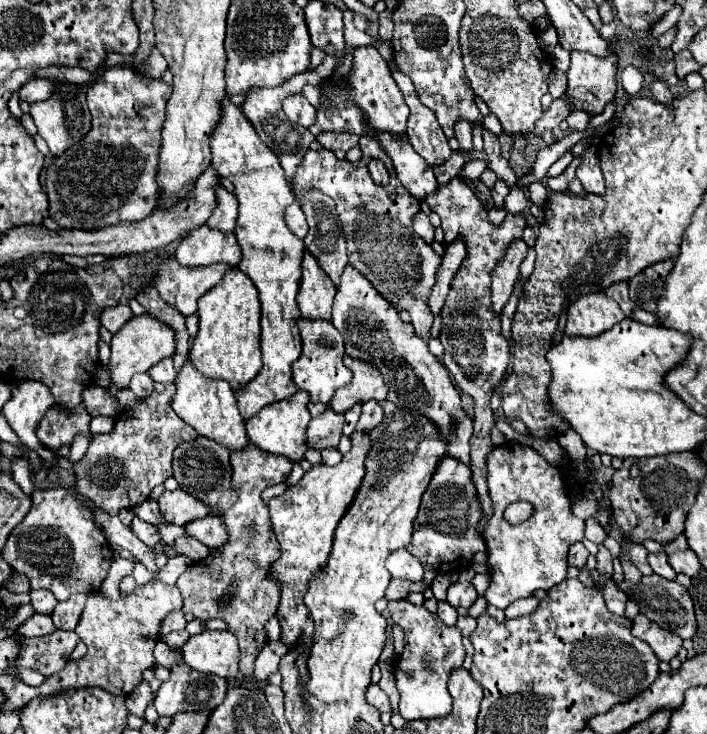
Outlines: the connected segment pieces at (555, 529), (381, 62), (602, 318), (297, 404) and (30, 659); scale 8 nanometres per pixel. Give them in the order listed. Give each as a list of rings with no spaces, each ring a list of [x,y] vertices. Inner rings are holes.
[[[504,444],[496,446],[488,452],[486,456],[486,468],[488,468],[488,492],[492,500],[494,514],[486,522],[486,528],[482,532],[484,542],[486,542],[486,554],[488,554],[488,572],[490,572],[490,586],[484,594],[484,598],[494,604],[496,608],[504,610],[508,604],[520,598],[530,598],[536,590],[550,590],[552,586],[560,584],[566,578],[568,570],[568,546],[584,540],[584,520],[576,518],[570,510],[570,498],[566,492],[566,486],[562,482],[562,476],[558,468],[548,464],[536,450],[520,444]],[[516,500],[526,500],[534,506],[534,516],[528,518],[526,522],[512,526],[502,518],[502,512],[510,502]]]
[[[362,46],[354,50],[354,64],[352,74],[348,78],[348,84],[352,84],[354,102],[362,108],[364,120],[374,130],[386,130],[386,132],[406,132],[406,120],[408,120],[408,106],[402,100],[402,92],[398,92],[398,86],[394,80],[390,80],[390,70],[386,60],[380,56],[380,52],[374,46]]]
[[[604,292],[584,294],[568,306],[564,332],[570,336],[598,336],[624,320],[624,312]]]
[[[298,390],[294,396],[262,408],[262,412],[258,412],[250,420],[246,420],[246,430],[248,430],[250,442],[254,446],[262,448],[264,452],[280,454],[280,456],[286,456],[294,462],[300,462],[304,458],[304,452],[308,450],[306,428],[312,418],[308,412],[308,404],[310,404],[310,396],[304,390]]]
[[[56,630],[50,636],[22,638],[20,656],[10,666],[10,670],[24,666],[34,668],[44,676],[52,676],[54,672],[60,672],[66,666],[78,642],[80,638],[74,630]]]

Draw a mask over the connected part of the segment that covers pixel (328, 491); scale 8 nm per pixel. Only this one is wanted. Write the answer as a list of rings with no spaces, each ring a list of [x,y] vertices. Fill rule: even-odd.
[[[352,432],[350,442],[350,452],[346,452],[336,466],[312,466],[312,470],[308,470],[296,486],[290,486],[282,496],[276,496],[268,502],[272,526],[282,546],[282,556],[278,562],[274,562],[272,576],[282,582],[278,618],[282,622],[282,642],[286,642],[286,646],[294,646],[300,640],[306,644],[310,618],[306,616],[304,594],[310,588],[310,576],[326,564],[334,530],[354,502],[354,496],[366,474],[364,460],[370,452],[368,432]]]

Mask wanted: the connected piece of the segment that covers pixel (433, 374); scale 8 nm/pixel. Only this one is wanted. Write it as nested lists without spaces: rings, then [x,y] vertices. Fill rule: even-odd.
[[[348,266],[342,274],[338,292],[334,296],[334,306],[332,306],[332,324],[342,332],[344,344],[346,344],[346,354],[350,358],[358,358],[364,362],[374,364],[386,386],[388,386],[388,398],[396,406],[404,406],[410,410],[418,410],[424,416],[430,416],[438,428],[446,430],[450,426],[450,420],[458,416],[458,432],[454,432],[454,444],[448,448],[448,456],[462,460],[468,464],[470,460],[470,436],[472,436],[472,420],[462,408],[460,394],[454,388],[446,368],[442,362],[430,354],[426,342],[416,336],[414,326],[408,322],[410,314],[402,310],[398,314],[396,308],[388,300],[380,296],[380,292],[354,268]]]

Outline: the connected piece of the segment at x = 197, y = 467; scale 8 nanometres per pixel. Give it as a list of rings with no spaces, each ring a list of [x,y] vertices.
[[[198,438],[196,442],[188,446],[180,446],[174,452],[174,478],[178,480],[180,488],[188,492],[190,496],[198,498],[200,502],[208,504],[208,508],[214,508],[216,512],[226,512],[232,508],[238,500],[238,494],[234,492],[230,480],[232,480],[232,466],[230,466],[230,450],[222,444],[216,444],[210,438]]]

